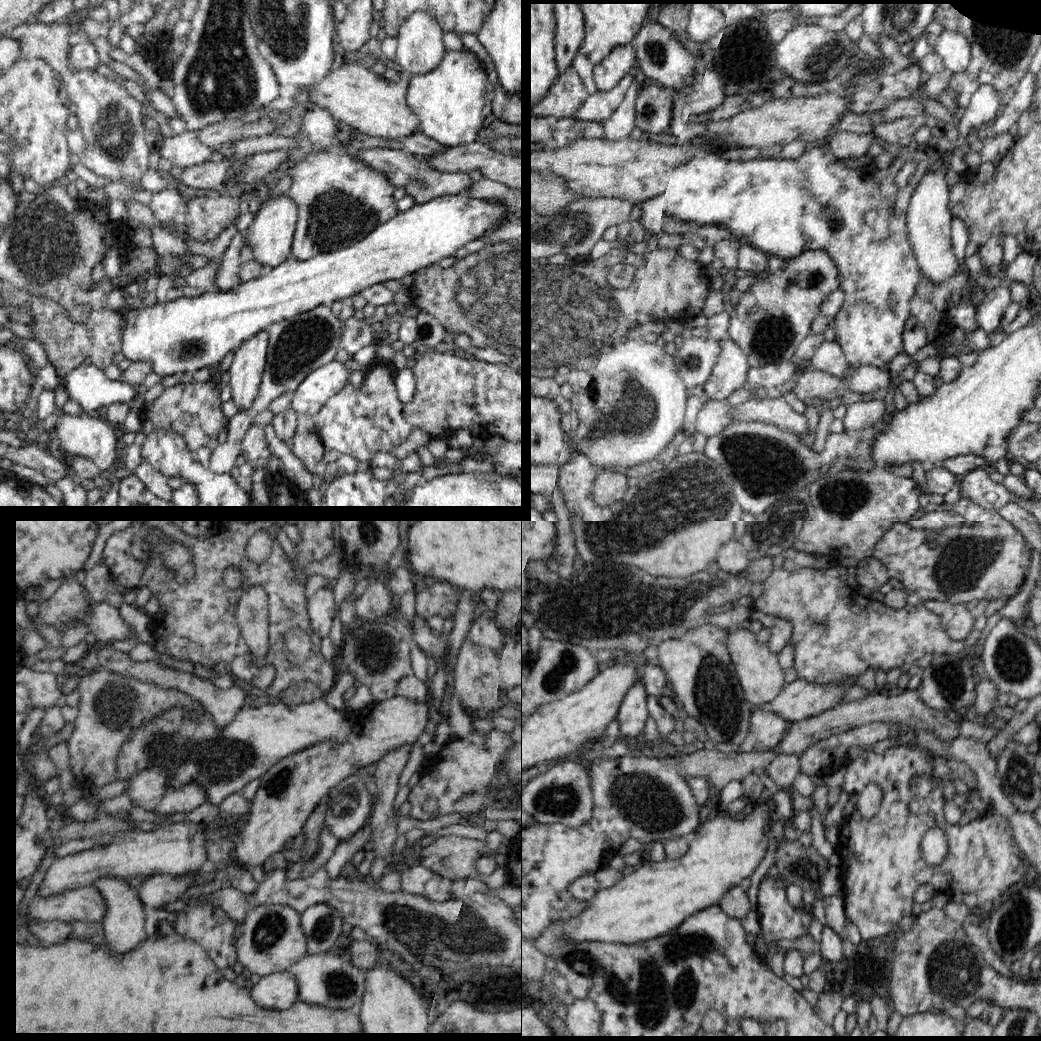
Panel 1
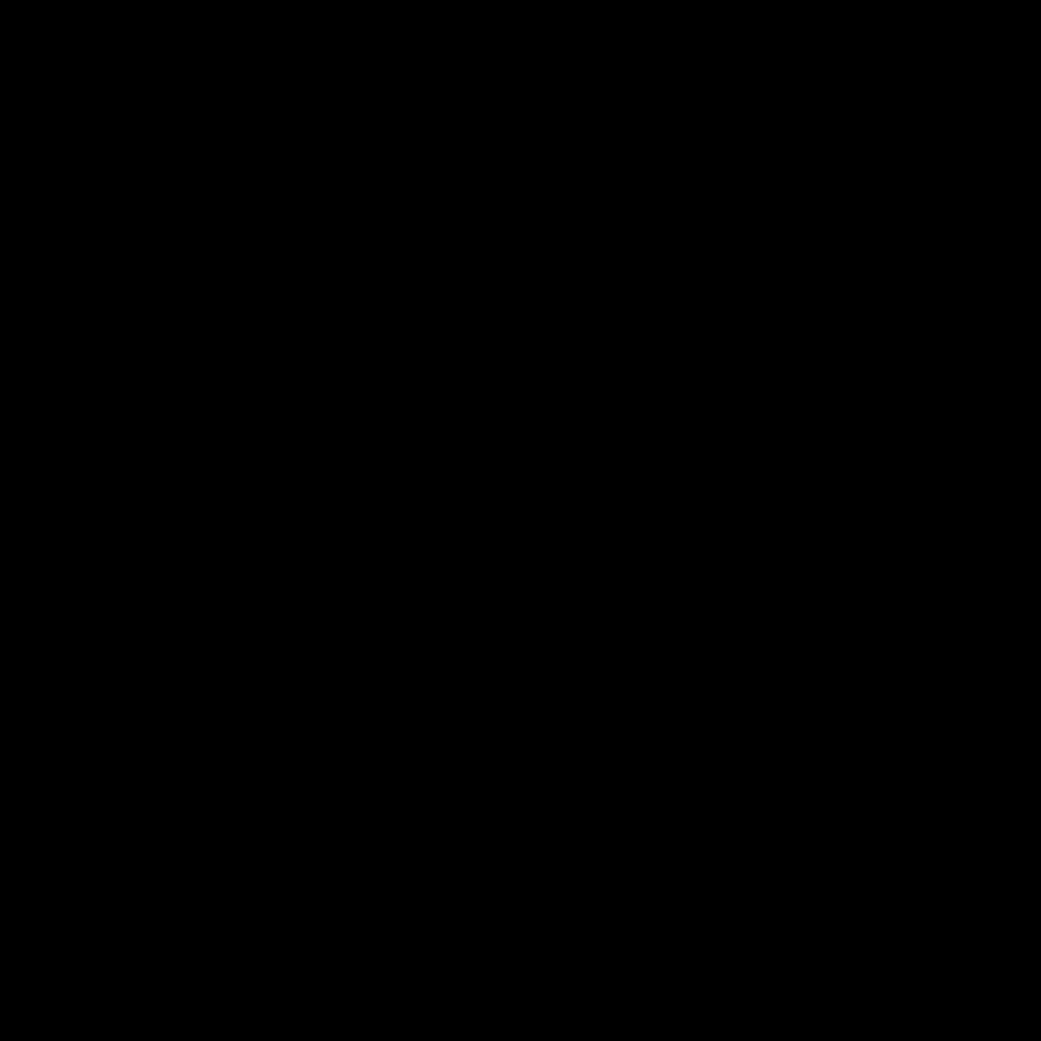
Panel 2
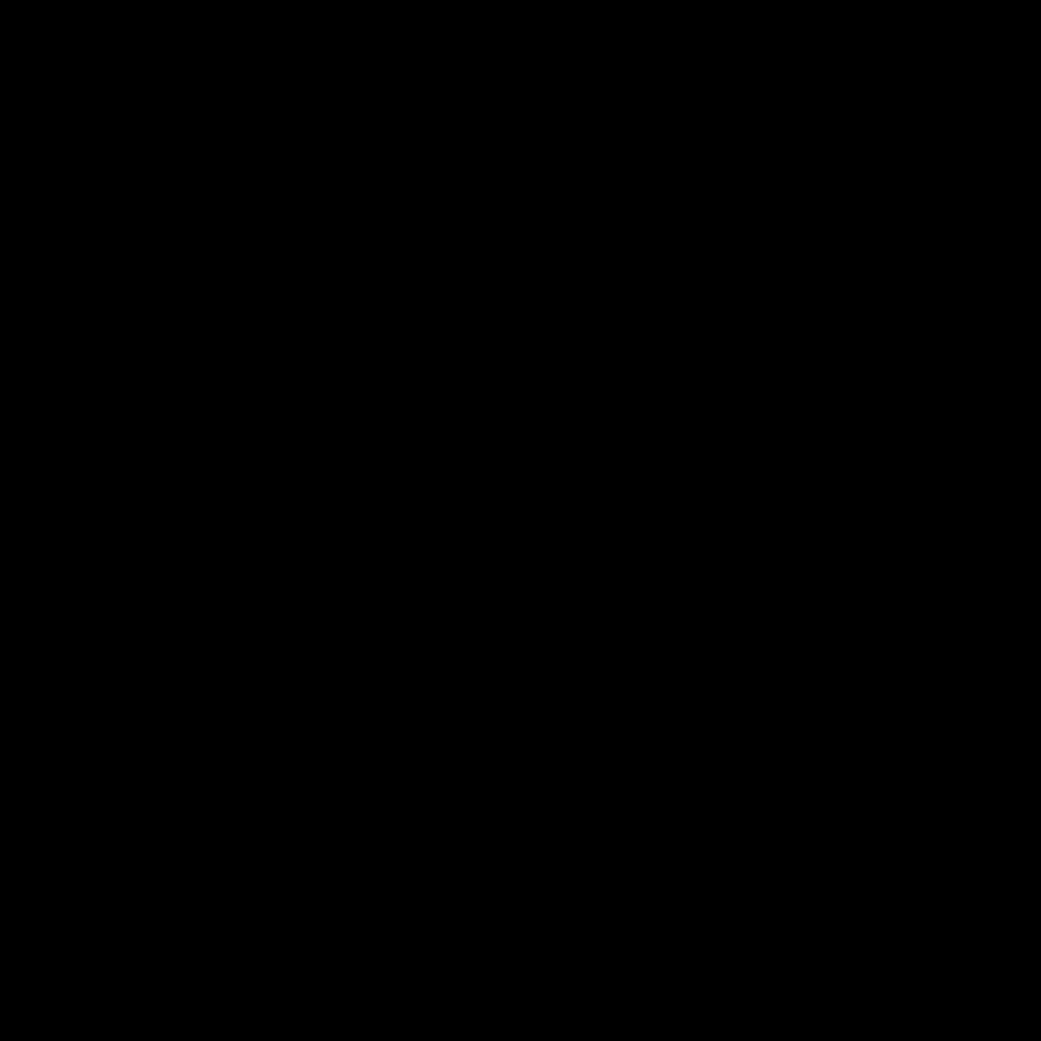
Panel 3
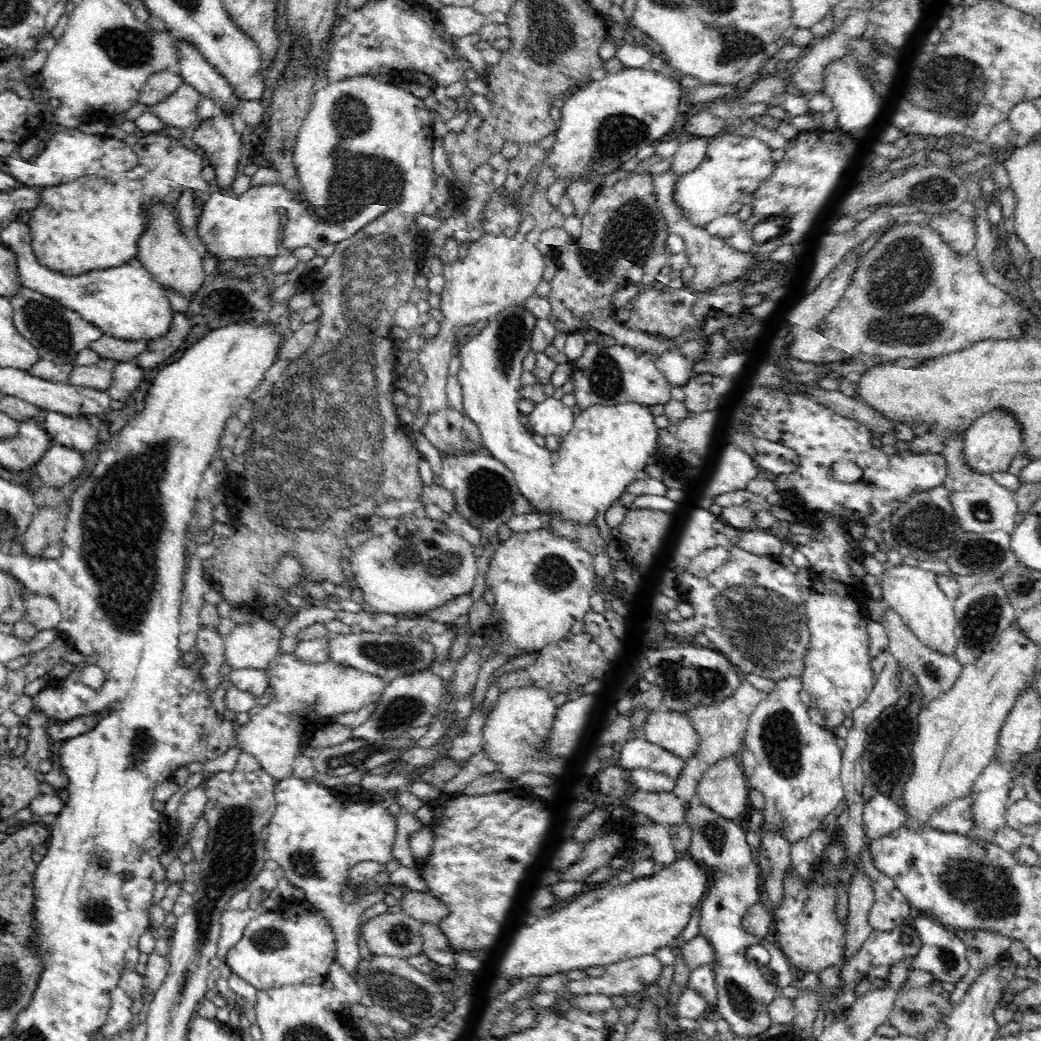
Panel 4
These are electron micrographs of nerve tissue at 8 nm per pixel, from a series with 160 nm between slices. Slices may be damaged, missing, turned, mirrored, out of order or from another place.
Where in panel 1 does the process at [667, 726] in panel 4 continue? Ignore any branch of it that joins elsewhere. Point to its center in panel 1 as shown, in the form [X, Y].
[631, 718]

